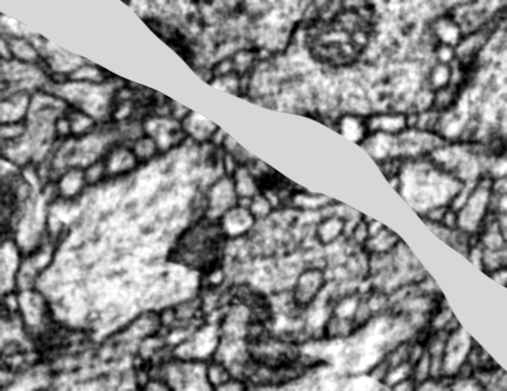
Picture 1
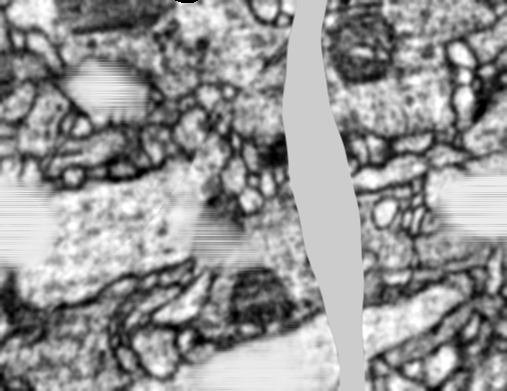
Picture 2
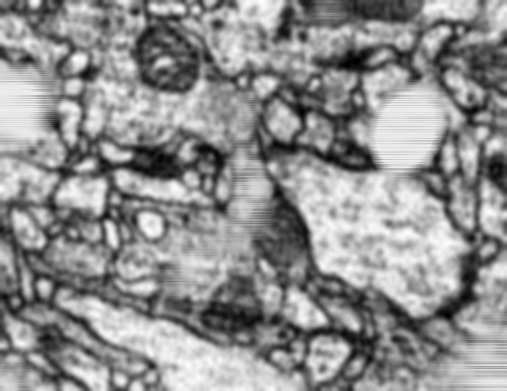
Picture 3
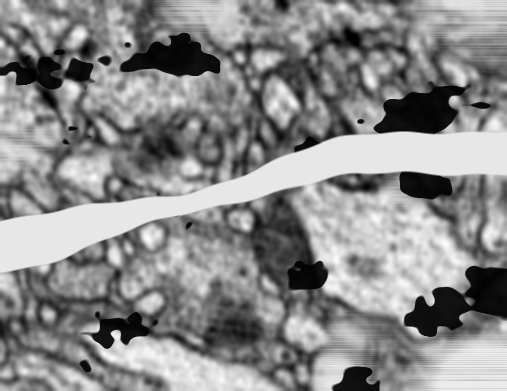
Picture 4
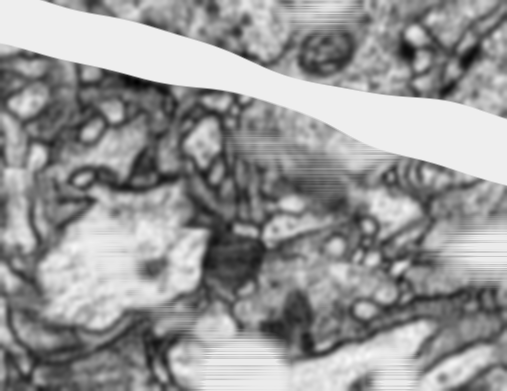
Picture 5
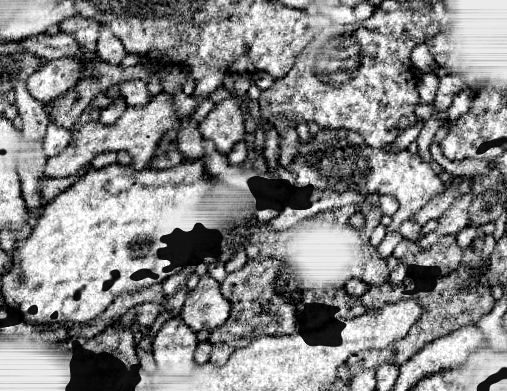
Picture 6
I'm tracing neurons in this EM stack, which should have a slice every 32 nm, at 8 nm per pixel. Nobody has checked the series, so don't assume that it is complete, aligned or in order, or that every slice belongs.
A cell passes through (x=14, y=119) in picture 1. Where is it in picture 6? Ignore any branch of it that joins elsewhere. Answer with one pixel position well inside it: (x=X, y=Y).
(x=55, y=79)

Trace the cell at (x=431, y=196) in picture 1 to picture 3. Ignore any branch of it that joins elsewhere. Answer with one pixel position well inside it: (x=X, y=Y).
(x=85, y=194)

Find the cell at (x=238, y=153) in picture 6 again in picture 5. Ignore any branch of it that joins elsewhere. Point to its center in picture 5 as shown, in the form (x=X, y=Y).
(x=217, y=174)

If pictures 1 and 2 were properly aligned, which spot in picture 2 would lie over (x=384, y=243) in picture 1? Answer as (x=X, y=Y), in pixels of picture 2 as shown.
(x=426, y=228)

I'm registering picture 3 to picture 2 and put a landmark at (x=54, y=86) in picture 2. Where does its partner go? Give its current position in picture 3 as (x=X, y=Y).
(x=425, y=75)

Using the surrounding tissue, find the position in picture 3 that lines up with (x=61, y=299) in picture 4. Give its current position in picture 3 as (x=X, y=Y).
(x=58, y=273)

